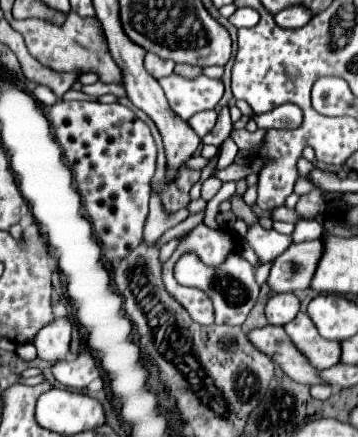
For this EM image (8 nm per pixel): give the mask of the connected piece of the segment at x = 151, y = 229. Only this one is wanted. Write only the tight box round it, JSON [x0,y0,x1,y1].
[143,191,189,245]

